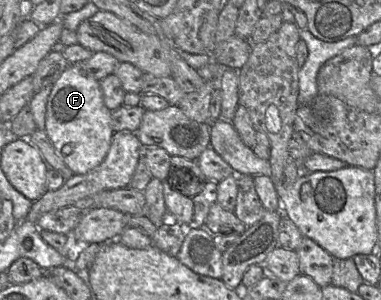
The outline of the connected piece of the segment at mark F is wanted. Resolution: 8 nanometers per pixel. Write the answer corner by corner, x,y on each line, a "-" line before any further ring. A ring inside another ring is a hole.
70,64
52,85
46,106
45,132
74,174
90,172
106,157
114,134
111,110
104,104
99,80
83,74
79,64

